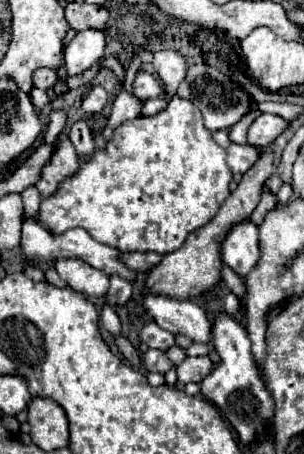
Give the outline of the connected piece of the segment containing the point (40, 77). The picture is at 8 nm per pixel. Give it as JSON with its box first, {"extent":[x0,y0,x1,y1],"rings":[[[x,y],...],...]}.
{"extent":[32,68,56,88],"rings":[[[40,68],[34,72],[32,76],[32,84],[36,88],[52,88],[56,84],[56,70],[50,70],[50,68]]]}

